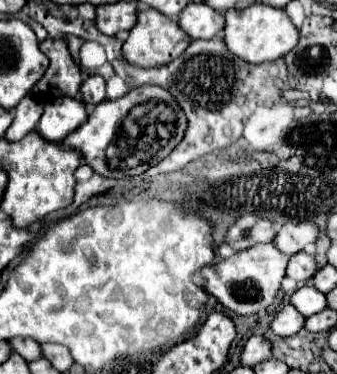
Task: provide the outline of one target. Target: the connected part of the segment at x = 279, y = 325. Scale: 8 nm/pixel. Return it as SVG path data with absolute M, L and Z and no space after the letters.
M285 305L271 321L271 331L281 337L291 337L297 335L303 329L303 325L305 325L305 317L293 305Z

